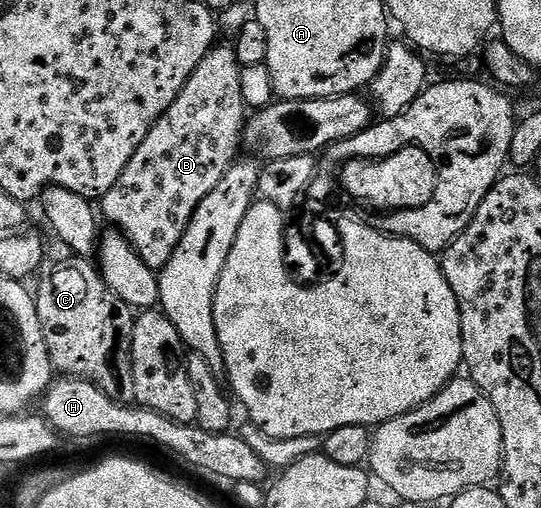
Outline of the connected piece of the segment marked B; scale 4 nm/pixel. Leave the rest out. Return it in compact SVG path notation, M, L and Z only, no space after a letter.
M218 44L210 49L209 53L203 59L203 63L199 63L199 67L195 67L195 71L191 75L191 79L187 79L187 83L183 87L183 91L179 91L179 95L175 99L175 103L171 107L167 107L167 111L155 123L155 127L151 127L151 131L147 135L147 139L143 139L143 143L139 143L139 151L135 151L135 155L131 155L131 163L127 163L127 167L123 167L123 175L119 175L119 183L115 183L115 187L111 187L111 191L107 191L107 195L100 198L99 213L102 218L105 217L110 221L112 228L129 241L129 245L137 253L138 262L142 266L145 265L153 271L159 271L167 263L167 259L171 259L171 255L175 255L175 251L179 247L179 239L183 239L183 235L187 231L187 227L191 223L191 219L195 215L195 209L199 207L199 203L203 203L203 199L207 199L207 195L211 195L211 191L215 191L215 187L219 187L219 179L223 179L223 175L227 175L227 171L238 160L239 154L243 149L243 134L245 132L245 123L247 120L247 110L243 103L243 90L239 84L239 75L241 74L241 64L237 62L236 51L228 44Z

